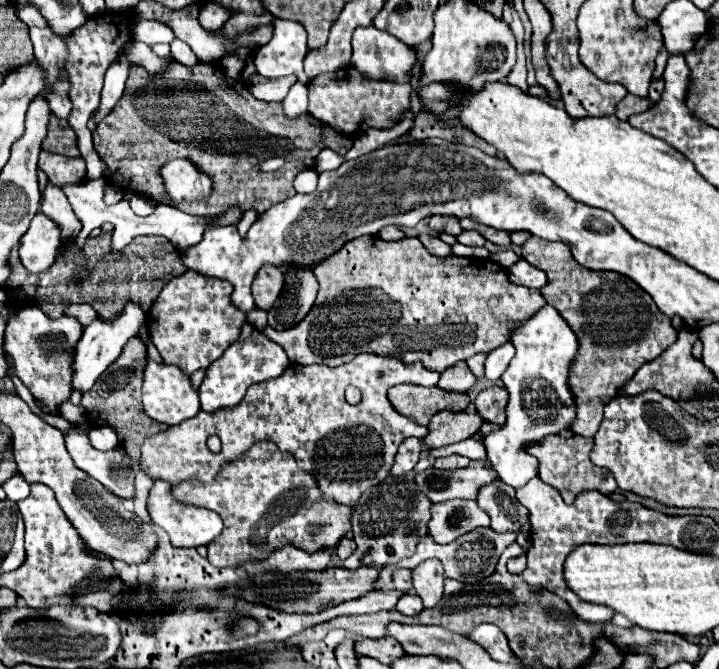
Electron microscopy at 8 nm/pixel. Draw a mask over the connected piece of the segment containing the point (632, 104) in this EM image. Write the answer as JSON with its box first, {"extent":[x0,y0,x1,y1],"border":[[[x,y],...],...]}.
{"extent":[615,96,647,120],"border":[[[625,96],[619,104],[617,104],[617,108],[615,108],[615,116],[619,118],[619,120],[627,120],[631,114],[637,114],[637,112],[643,112],[643,110],[647,110],[647,102],[643,102],[641,98],[637,98],[637,96]]]}

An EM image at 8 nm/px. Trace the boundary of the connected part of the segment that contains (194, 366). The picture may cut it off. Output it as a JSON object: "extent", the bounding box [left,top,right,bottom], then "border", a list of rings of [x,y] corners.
{"extent":[147,270,245,376],"border":[[[187,270],[163,286],[149,310],[151,320],[147,328],[165,364],[175,364],[191,376],[199,368],[215,362],[223,350],[237,340],[245,316],[231,304],[231,292],[233,288],[225,280],[215,280],[195,270]]]}

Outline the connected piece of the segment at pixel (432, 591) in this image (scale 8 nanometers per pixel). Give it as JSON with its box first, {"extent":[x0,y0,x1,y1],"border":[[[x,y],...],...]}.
{"extent":[413,558,443,608],"border":[[[429,558],[413,570],[415,594],[421,596],[425,608],[433,608],[443,596],[443,564],[437,558]]]}

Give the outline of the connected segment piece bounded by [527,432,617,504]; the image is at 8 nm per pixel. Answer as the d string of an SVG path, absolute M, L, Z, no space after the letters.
M559 434L559 436L547 436L547 440L539 444L531 444L527 450L539 460L539 478L557 488L567 504L575 500L575 496L583 490L599 490L603 494L611 494L617 490L615 478L607 468L599 468L589 460L589 452L593 448L593 438L583 438L577 434Z

